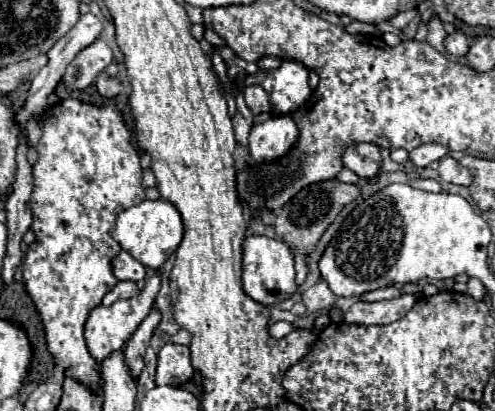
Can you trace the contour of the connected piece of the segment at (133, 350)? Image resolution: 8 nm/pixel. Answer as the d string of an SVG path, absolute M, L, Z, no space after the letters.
M151 309L151 313L143 319L143 323L137 327L137 331L133 333L133 337L129 339L127 347L125 347L125 365L129 367L129 373L133 379L137 379L143 371L143 357L145 357L145 349L147 343L153 335L153 329L159 325L161 321L161 313L157 309Z

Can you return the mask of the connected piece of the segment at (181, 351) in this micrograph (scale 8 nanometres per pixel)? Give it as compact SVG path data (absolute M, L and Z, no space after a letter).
M167 343L157 355L157 385L183 385L193 375L189 349L185 345Z

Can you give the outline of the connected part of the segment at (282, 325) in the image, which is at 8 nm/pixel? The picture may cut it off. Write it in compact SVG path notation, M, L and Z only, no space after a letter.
M279 321L279 323L273 323L273 325L269 327L269 333L271 333L273 339L283 339L283 337L287 337L289 333L293 333L295 329L297 329L297 327L291 325L291 323L287 323L287 321Z

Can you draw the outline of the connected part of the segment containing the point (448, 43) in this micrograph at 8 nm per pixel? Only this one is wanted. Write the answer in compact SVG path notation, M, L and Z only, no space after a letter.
M455 31L453 35L449 35L449 37L445 39L445 47L447 47L447 51L449 51L451 55L461 57L461 55L467 55L467 51L469 51L469 39L467 39L465 33Z

